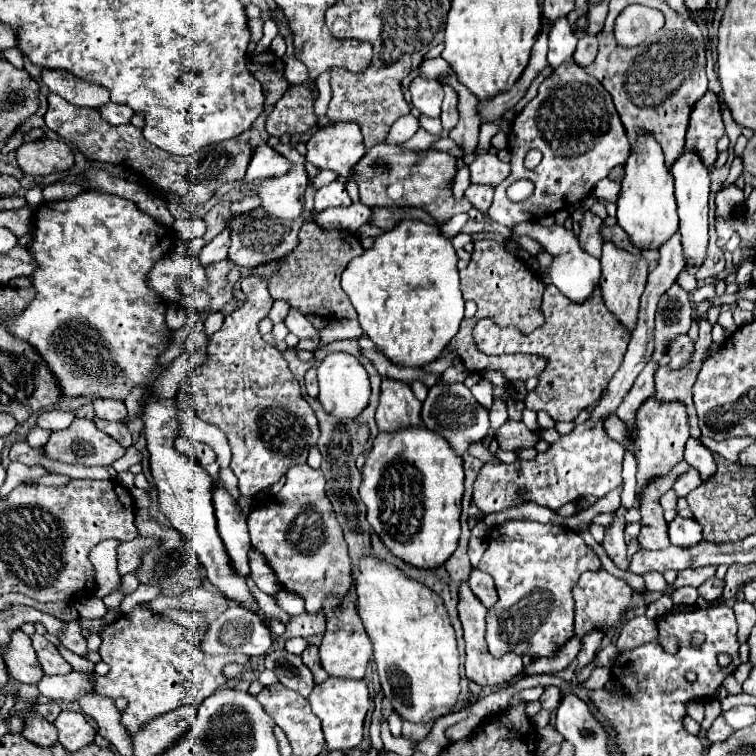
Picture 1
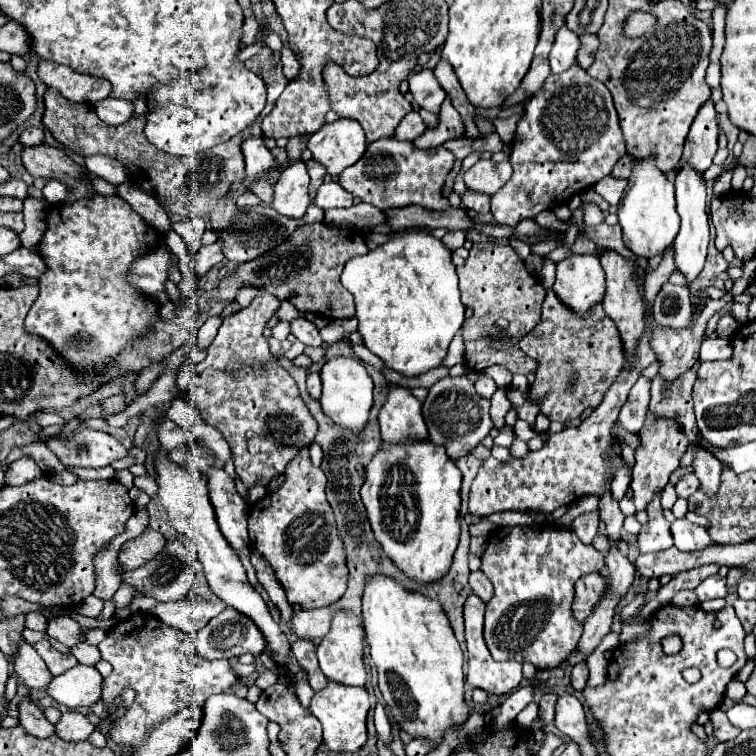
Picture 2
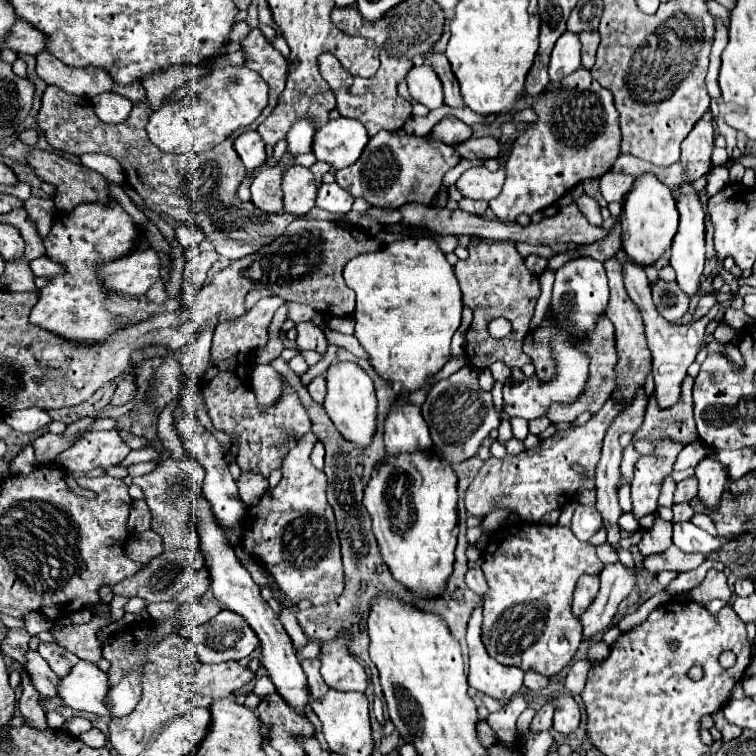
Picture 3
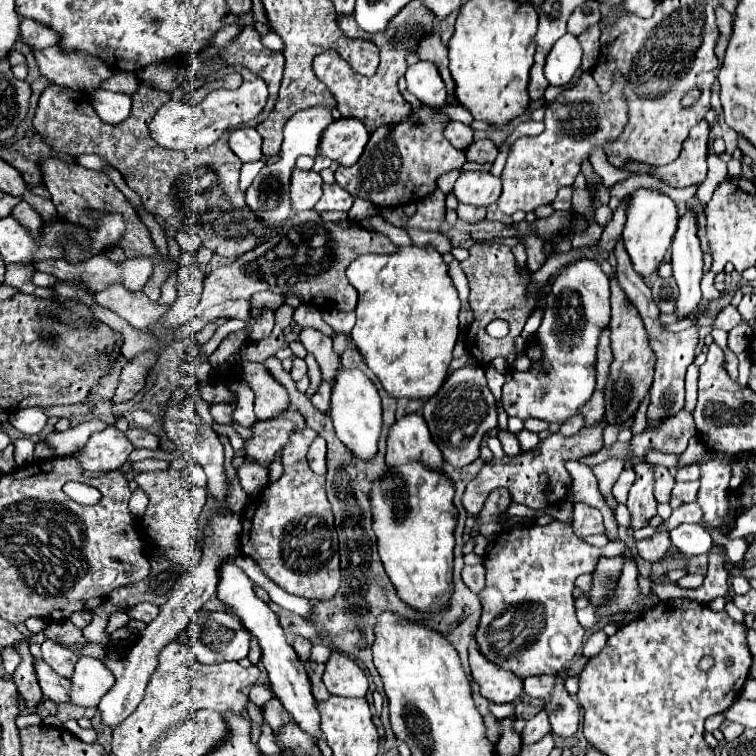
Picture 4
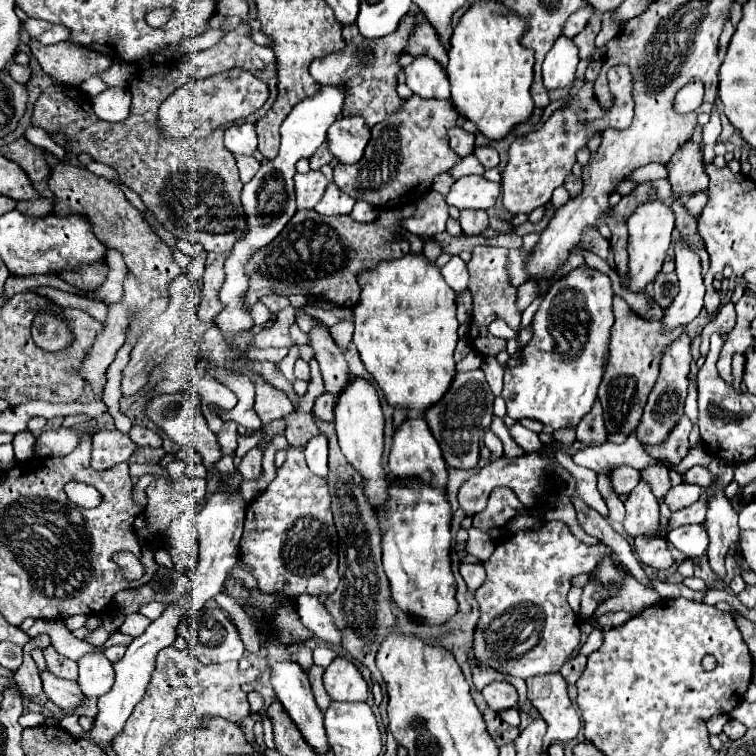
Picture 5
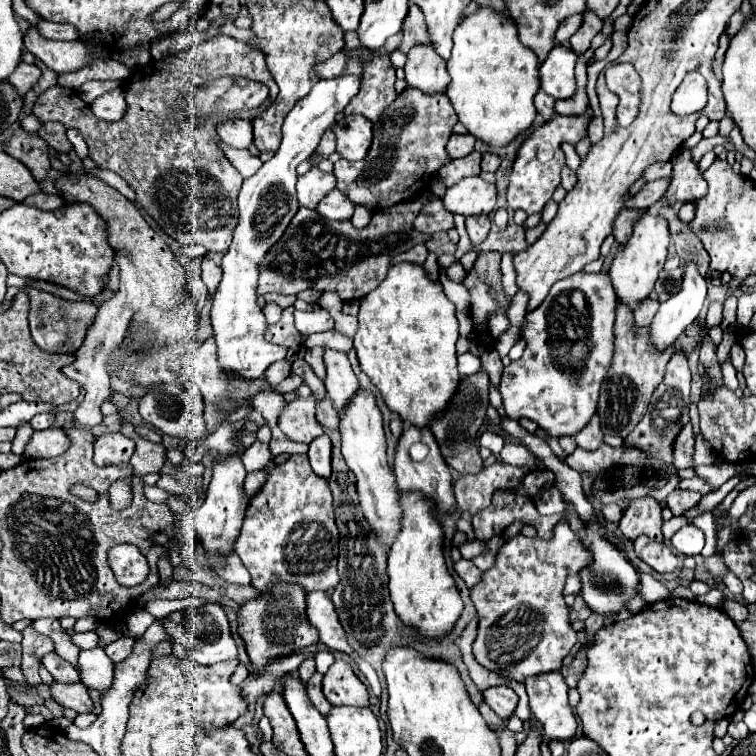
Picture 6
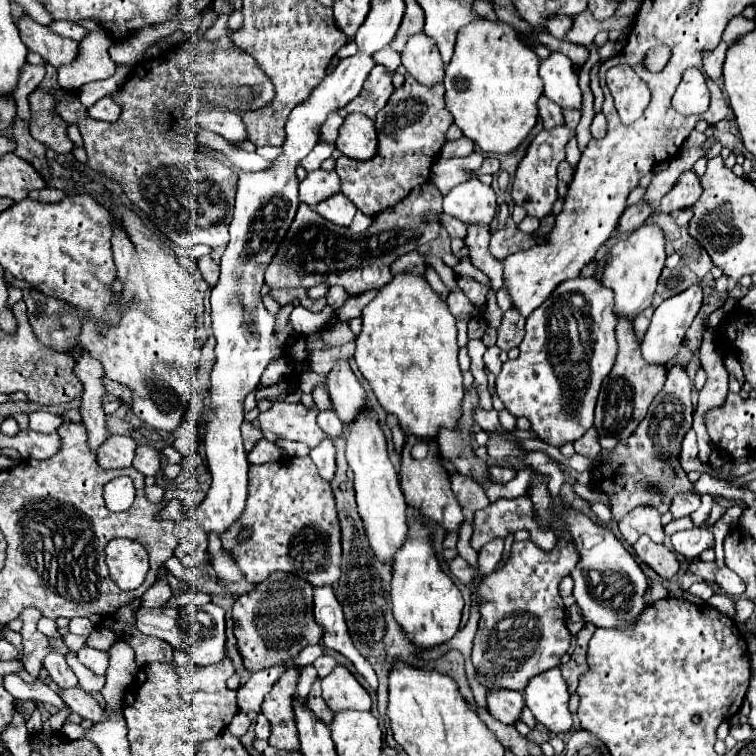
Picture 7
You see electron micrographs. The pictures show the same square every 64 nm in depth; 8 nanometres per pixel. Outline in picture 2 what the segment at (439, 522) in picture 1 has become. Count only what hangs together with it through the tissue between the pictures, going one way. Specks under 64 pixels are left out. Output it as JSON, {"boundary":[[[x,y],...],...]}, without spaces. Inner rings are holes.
{"boundary":[[[424,438],[424,442],[400,442],[400,446],[388,446],[388,442],[384,442],[368,464],[360,496],[366,506],[372,532],[386,556],[418,582],[442,578],[452,564],[460,538],[460,484],[462,472],[456,462],[448,458],[444,446],[436,446],[430,438]]]}

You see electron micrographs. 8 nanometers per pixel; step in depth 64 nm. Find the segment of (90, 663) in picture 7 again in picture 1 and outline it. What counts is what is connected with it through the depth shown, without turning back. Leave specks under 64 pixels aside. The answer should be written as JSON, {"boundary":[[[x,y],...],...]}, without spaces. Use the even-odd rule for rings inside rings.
{"boundary":[[[70,672],[66,676],[44,676],[38,682],[38,690],[42,696],[46,696],[48,700],[68,700],[68,702],[76,702],[76,698],[82,692],[92,692],[92,684],[90,684],[90,674],[80,674],[80,672]]]}

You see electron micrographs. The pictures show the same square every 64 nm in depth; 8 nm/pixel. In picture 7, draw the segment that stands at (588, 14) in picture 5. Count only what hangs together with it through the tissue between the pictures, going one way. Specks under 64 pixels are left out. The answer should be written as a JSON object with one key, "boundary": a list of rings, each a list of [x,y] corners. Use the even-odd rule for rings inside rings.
{"boundary":[[[558,16],[558,18],[552,18],[552,22],[548,22],[548,32],[560,40],[566,40],[566,34],[570,28],[572,28],[572,16]]]}

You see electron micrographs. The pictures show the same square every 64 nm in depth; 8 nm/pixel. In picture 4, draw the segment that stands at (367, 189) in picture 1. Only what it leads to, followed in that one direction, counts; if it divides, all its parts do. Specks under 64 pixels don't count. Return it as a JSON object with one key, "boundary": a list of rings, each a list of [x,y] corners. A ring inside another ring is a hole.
{"boundary":[[[422,106],[422,110],[412,112],[404,124],[380,126],[372,132],[360,160],[354,166],[340,166],[336,170],[336,182],[354,198],[364,198],[378,208],[400,206],[408,200],[426,198],[438,188],[438,176],[466,164],[464,152],[452,148],[442,136],[446,122],[446,116],[436,116],[434,108]],[[416,122],[422,122],[422,126],[416,126]]]}

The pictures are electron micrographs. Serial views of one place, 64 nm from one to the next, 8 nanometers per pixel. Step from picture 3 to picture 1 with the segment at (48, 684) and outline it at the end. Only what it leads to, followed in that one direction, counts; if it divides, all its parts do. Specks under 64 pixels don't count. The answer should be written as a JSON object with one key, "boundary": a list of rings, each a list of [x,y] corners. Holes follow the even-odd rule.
{"boundary":[[[22,630],[12,632],[12,638],[4,648],[4,662],[8,674],[18,682],[36,684],[44,676],[30,644],[30,636],[26,636]]]}

